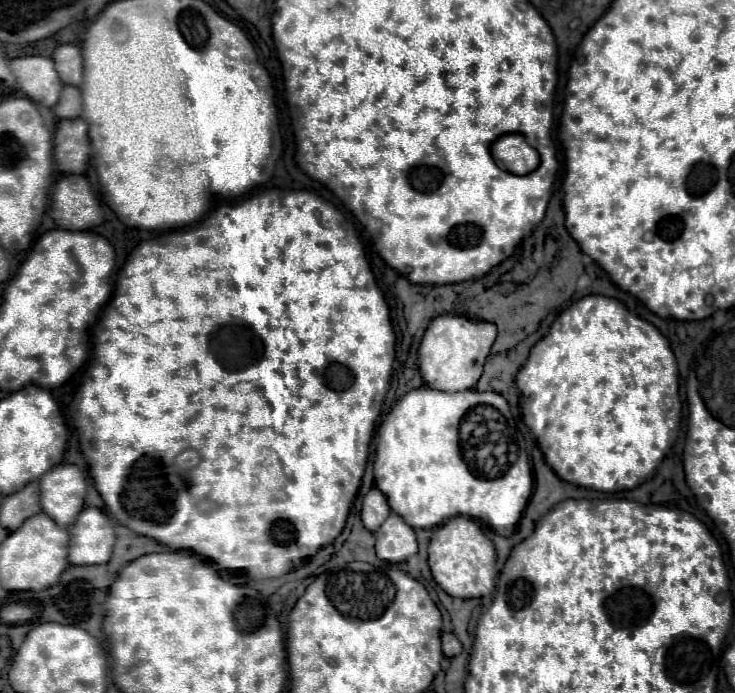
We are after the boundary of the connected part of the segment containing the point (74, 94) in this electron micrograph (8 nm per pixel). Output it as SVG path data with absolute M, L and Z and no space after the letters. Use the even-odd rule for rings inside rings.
M65 86L61 100L53 108L57 118L79 118L81 116L81 92L75 86Z

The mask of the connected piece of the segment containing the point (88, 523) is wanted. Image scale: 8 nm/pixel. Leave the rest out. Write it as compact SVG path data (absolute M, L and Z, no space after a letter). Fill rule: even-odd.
M85 508L69 530L69 562L75 566L107 564L115 544L111 518L99 508Z

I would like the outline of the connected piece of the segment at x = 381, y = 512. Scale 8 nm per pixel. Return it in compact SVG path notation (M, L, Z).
M373 486L367 496L363 498L363 508L361 508L361 520L363 520L363 526L369 530L369 532L375 532L383 522L385 518L389 516L389 504L385 500L385 496Z

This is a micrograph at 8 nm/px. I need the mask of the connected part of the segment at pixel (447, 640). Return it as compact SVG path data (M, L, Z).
M443 634L441 640L443 640L443 654L445 654L447 658L453 658L453 656L461 654L463 648L461 648L461 642L457 640L455 634Z

